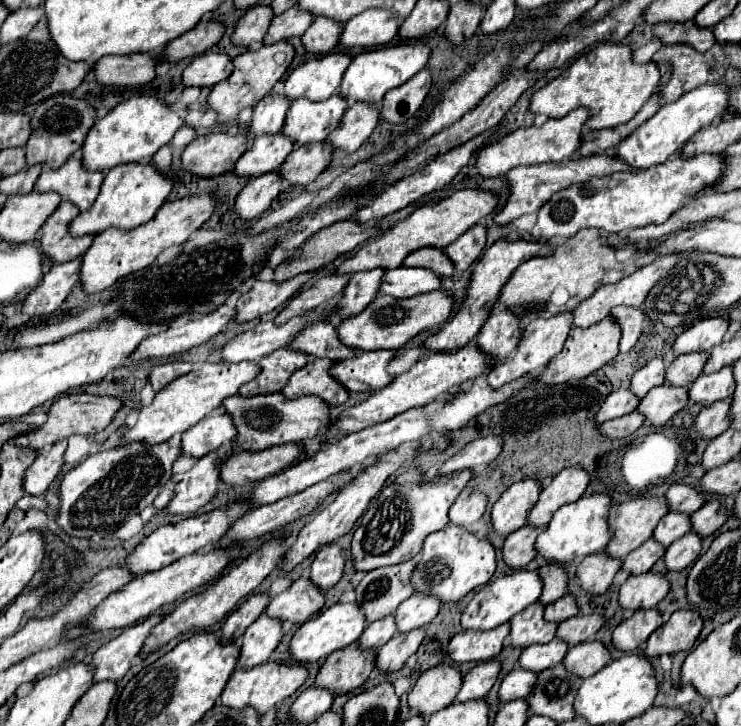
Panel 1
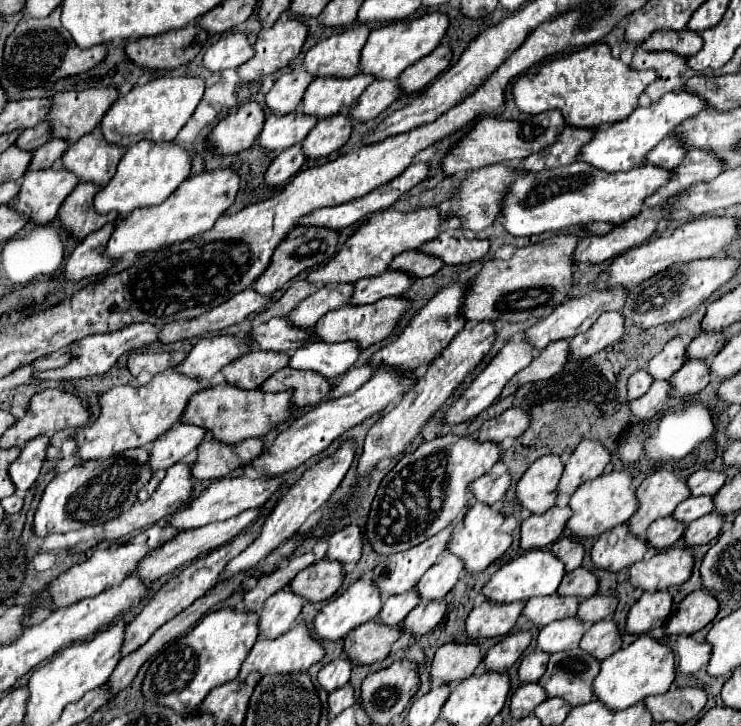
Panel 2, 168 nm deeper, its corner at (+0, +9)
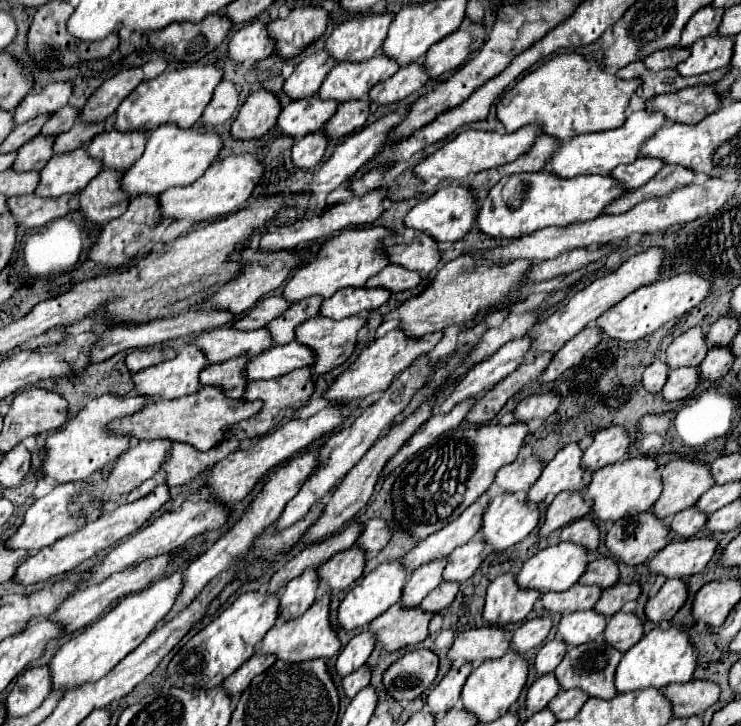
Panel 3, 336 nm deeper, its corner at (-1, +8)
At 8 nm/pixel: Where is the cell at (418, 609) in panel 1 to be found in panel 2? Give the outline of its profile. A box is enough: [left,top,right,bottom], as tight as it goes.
[415,553,461,601]

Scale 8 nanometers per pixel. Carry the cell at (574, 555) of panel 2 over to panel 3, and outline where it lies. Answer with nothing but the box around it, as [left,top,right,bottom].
[560,518,600,552]

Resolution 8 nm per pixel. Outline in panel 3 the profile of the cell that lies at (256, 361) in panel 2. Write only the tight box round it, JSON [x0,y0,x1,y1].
[200,358,246,398]

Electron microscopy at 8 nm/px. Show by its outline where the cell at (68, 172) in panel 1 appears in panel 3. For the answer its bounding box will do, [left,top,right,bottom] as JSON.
[86,130,148,172]

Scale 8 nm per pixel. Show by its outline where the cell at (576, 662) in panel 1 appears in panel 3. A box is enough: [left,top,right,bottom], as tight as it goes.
[604,612,644,652]

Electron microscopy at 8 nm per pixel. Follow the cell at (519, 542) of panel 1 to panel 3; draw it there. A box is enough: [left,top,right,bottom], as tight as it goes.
[540,492,592,538]

